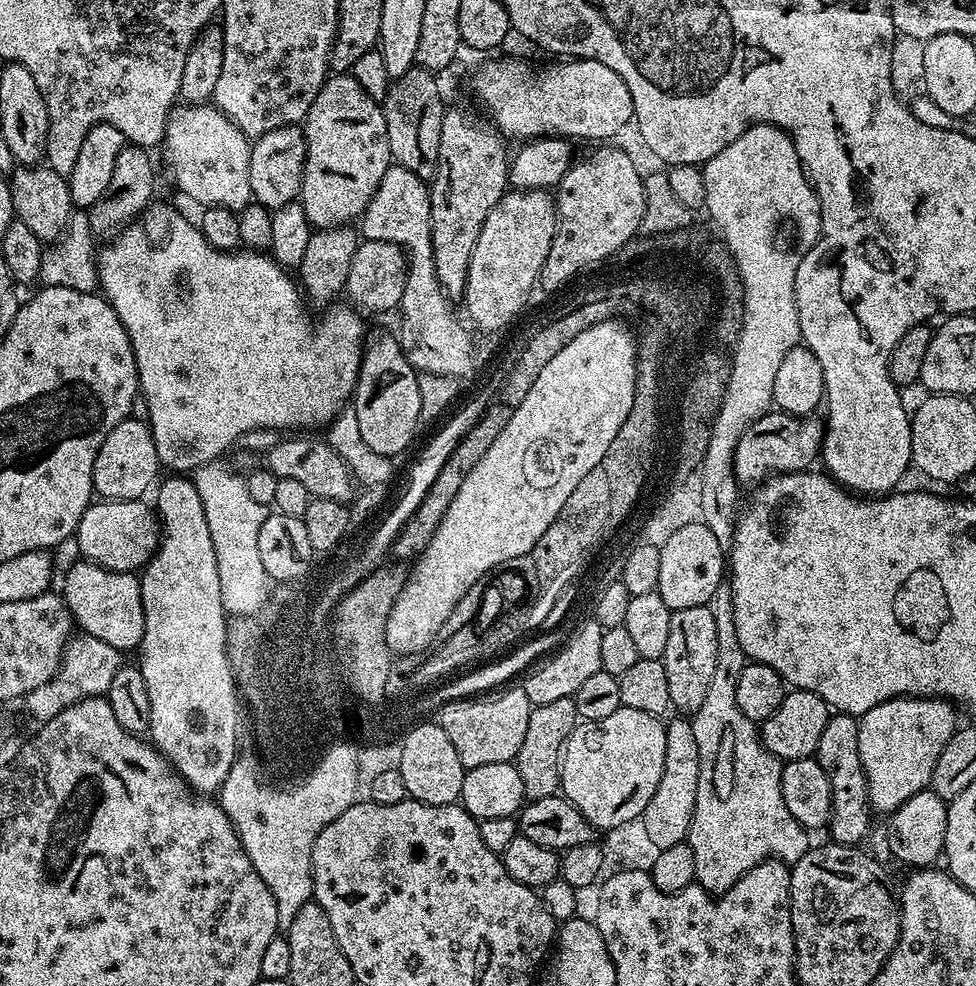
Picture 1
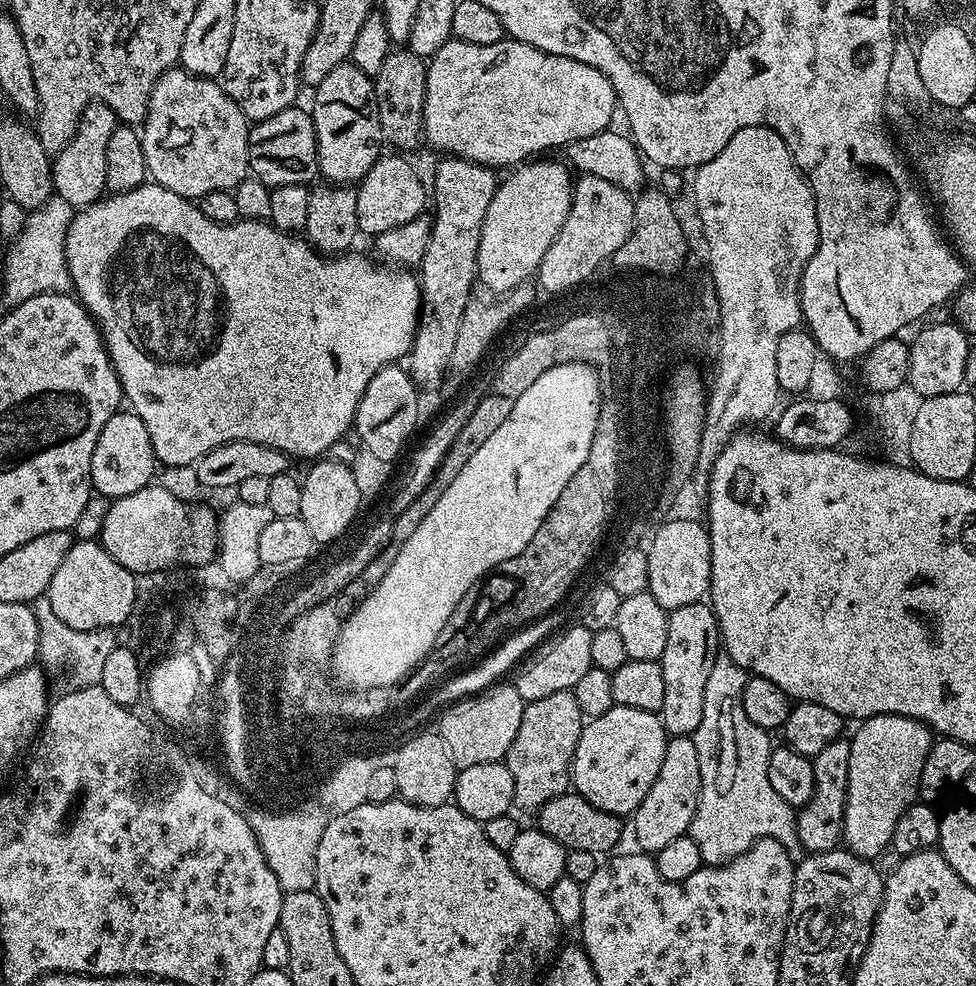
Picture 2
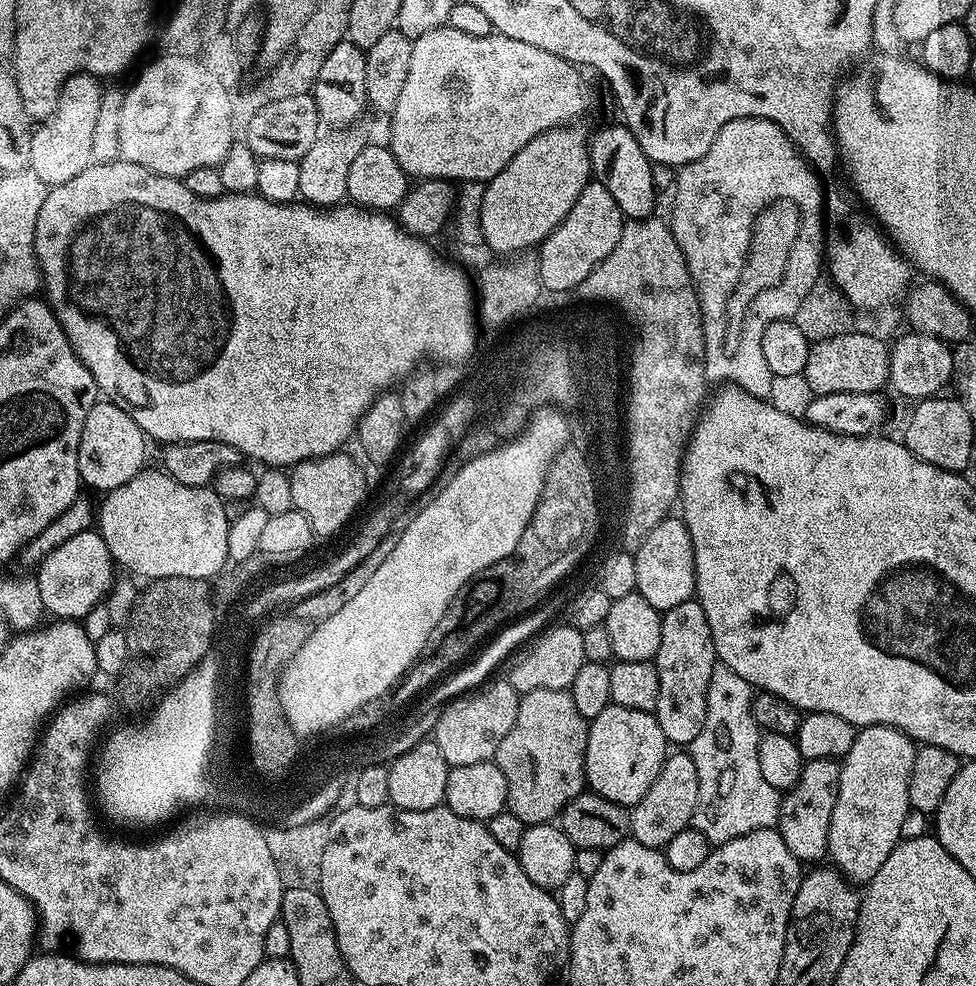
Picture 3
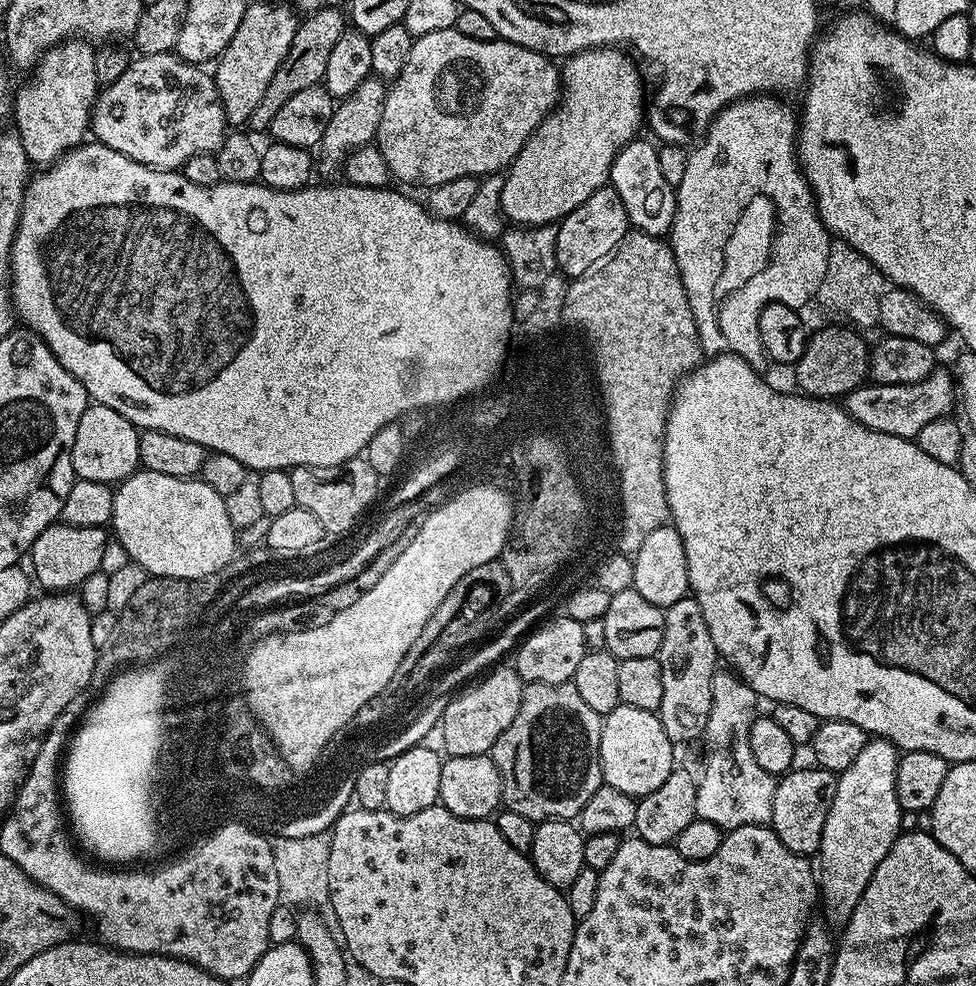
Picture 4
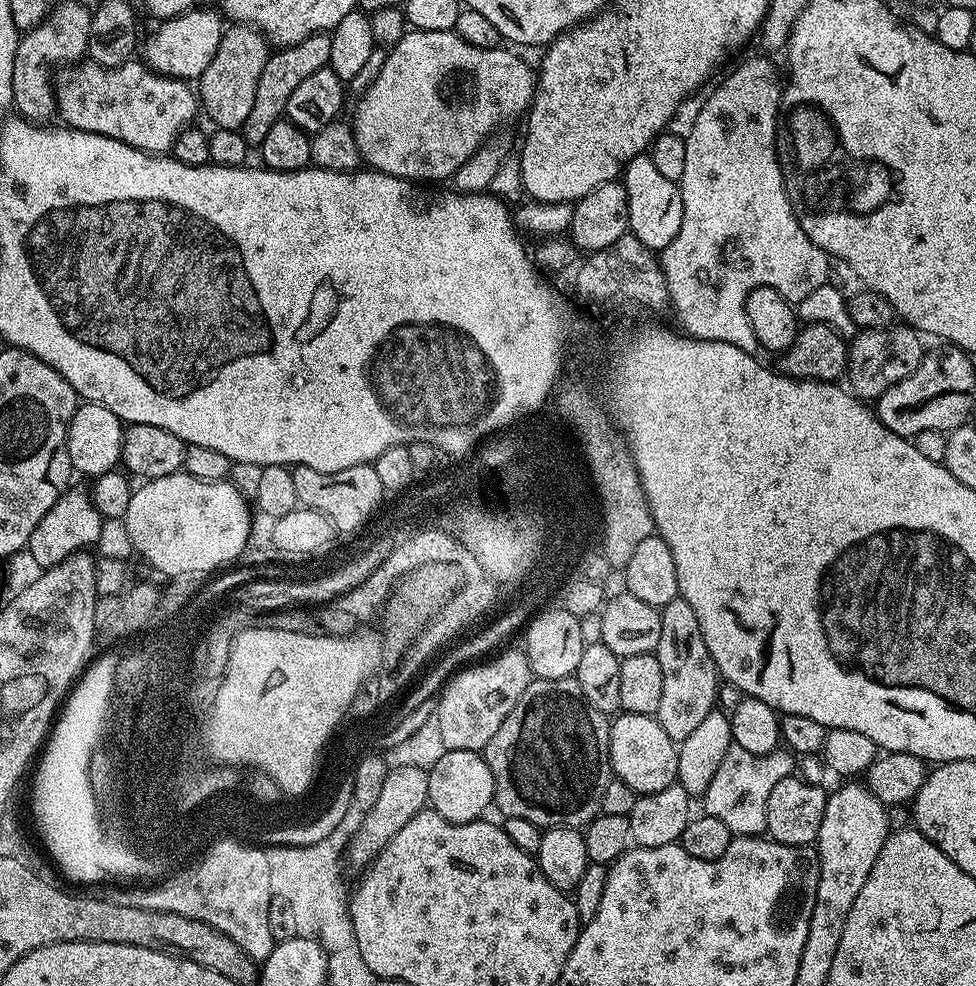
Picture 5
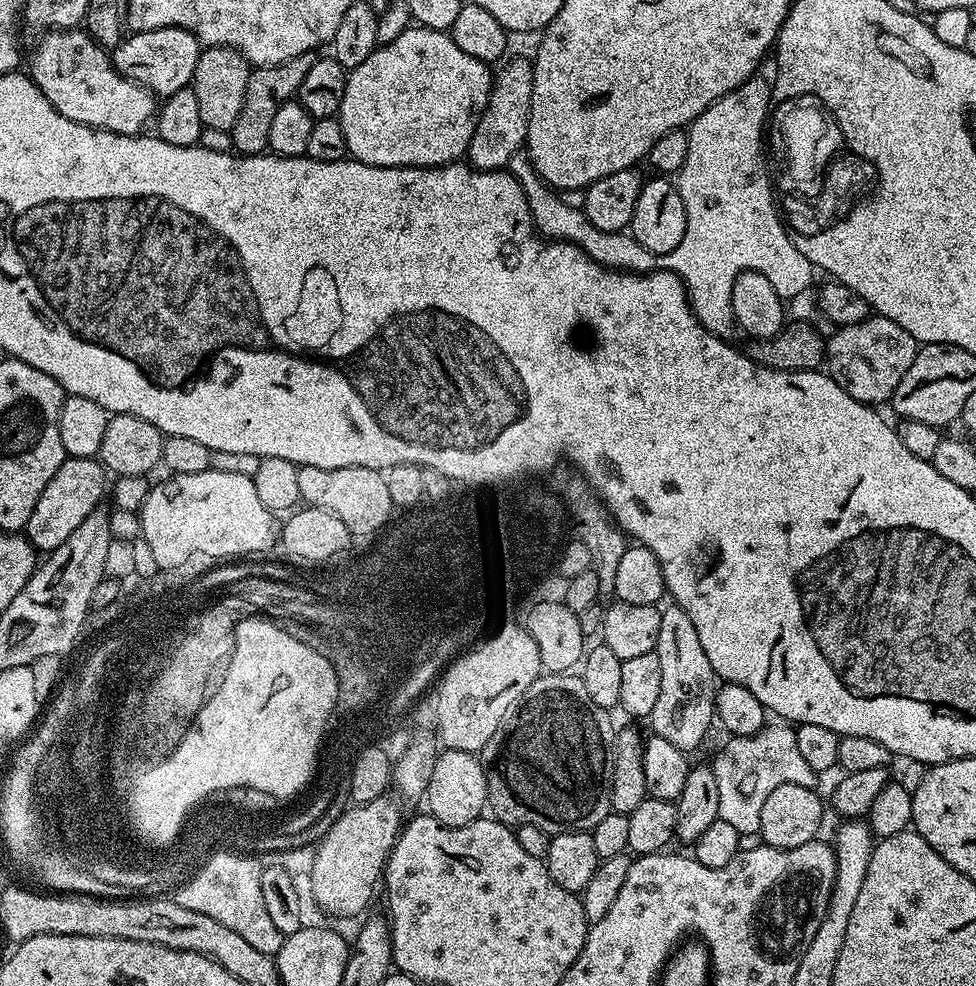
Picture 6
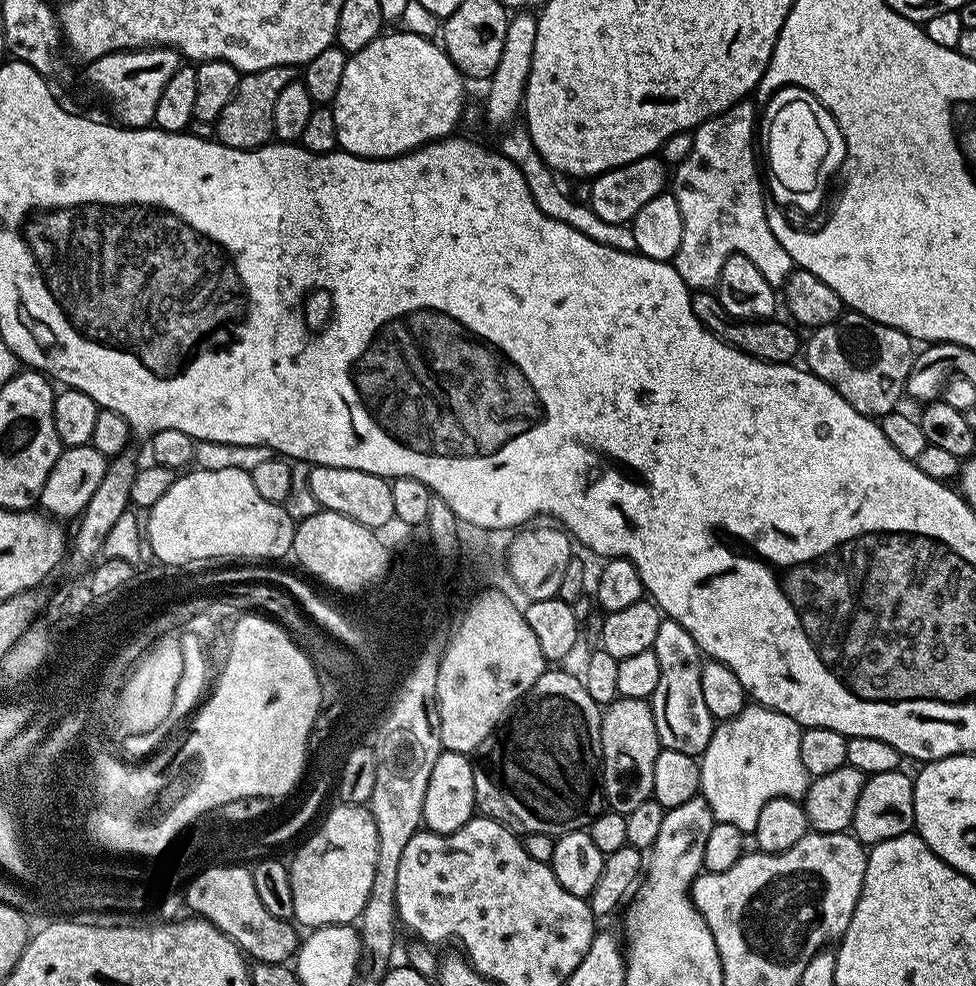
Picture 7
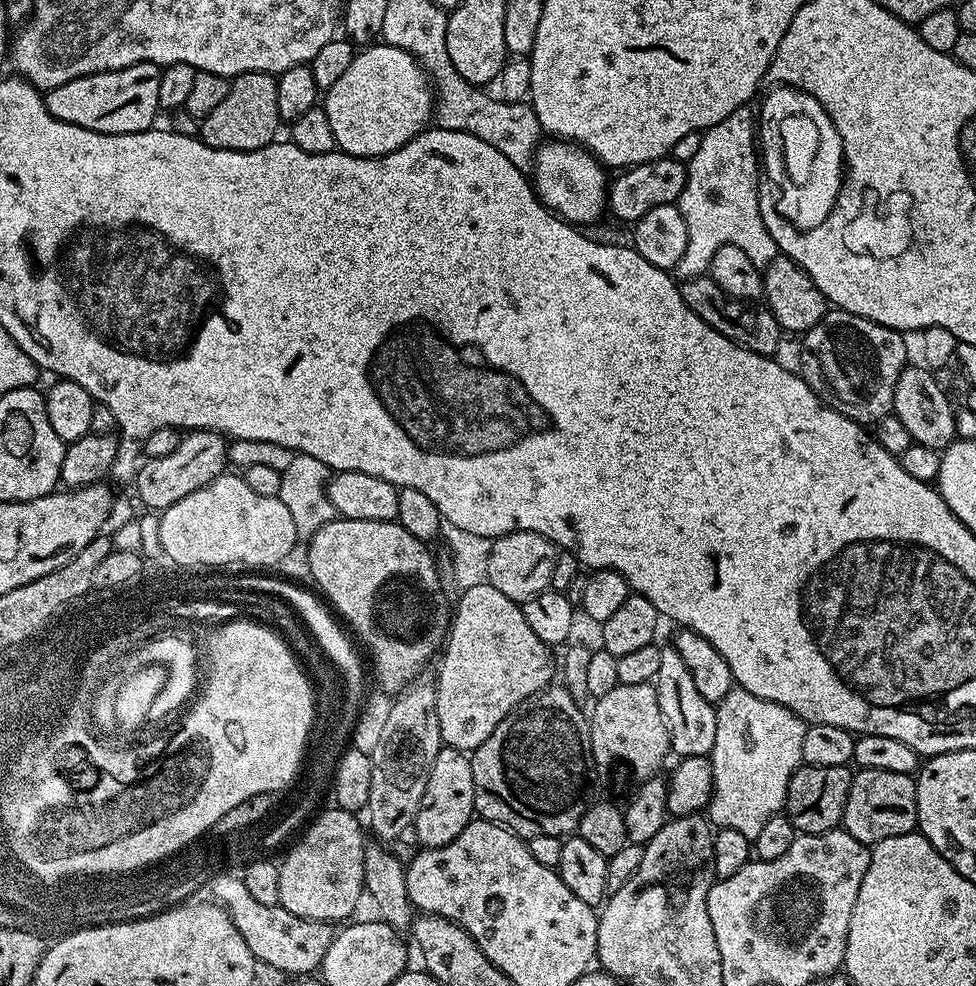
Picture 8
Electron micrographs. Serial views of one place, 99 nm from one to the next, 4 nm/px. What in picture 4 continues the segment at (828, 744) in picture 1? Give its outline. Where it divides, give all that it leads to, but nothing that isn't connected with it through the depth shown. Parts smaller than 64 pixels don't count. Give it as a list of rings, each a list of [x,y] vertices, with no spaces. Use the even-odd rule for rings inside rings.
[[[819,766],[793,767],[776,781],[770,827],[776,836],[794,854],[812,858],[820,851],[822,826],[826,826],[826,814],[830,814],[830,802],[834,802],[837,773]]]

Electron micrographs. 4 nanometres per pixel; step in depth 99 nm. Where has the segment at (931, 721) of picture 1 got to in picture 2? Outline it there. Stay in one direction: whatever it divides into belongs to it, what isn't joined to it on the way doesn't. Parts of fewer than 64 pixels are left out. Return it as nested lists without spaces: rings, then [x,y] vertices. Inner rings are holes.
[[[882,714],[863,721],[850,736],[850,778],[846,790],[843,843],[855,856],[876,858],[889,851],[898,818],[920,794],[922,766],[930,754],[934,733],[927,724],[909,716]]]

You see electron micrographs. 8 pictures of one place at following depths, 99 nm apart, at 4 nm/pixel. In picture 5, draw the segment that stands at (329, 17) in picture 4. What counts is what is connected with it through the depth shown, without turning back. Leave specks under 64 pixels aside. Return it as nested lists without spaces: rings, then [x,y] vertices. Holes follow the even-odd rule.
[[[319,32],[310,38],[302,38],[289,48],[281,48],[269,55],[265,69],[262,70],[262,78],[258,78],[258,91],[254,94],[254,107],[246,118],[242,133],[249,145],[259,146],[262,138],[278,122],[286,110],[286,102],[290,102],[290,94],[294,94],[296,87],[302,83],[302,78],[310,78],[314,70],[322,70],[328,67],[330,58],[331,35]]]

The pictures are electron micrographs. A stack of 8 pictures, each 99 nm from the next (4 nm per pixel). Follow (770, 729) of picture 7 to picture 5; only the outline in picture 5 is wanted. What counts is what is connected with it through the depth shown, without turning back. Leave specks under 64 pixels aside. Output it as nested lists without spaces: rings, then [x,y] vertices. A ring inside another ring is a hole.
[[[731,747],[718,766],[707,792],[702,797],[703,811],[707,815],[726,822],[736,836],[760,836],[768,826],[768,799],[770,790],[782,782],[782,778],[793,775],[793,757],[783,756],[777,750],[770,756],[755,756],[750,750]]]

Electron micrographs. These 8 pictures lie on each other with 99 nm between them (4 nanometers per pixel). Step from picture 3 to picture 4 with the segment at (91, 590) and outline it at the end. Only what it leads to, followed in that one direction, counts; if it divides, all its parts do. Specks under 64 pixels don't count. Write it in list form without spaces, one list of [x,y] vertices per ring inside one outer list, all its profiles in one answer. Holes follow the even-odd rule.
[[[57,522],[51,524],[32,544],[30,561],[31,575],[35,583],[40,584],[49,593],[79,589],[84,580],[100,571],[102,552],[110,536],[104,528],[76,528],[73,524]]]

